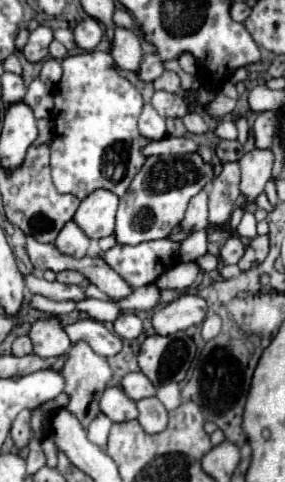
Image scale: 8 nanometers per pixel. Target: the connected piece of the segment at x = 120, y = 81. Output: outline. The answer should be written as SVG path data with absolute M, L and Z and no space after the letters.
M85 52L85 54L73 54L63 60L63 78L55 84L53 96L55 96L55 108L51 112L51 118L55 122L55 136L51 140L51 176L57 192L61 194L73 194L79 200L87 198L95 190L103 188L117 196L123 196L135 178L135 174L141 170L145 156L141 154L141 148L149 142L147 138L139 136L137 130L137 116L141 114L143 100L139 90L117 70L111 68L113 58L109 52Z

